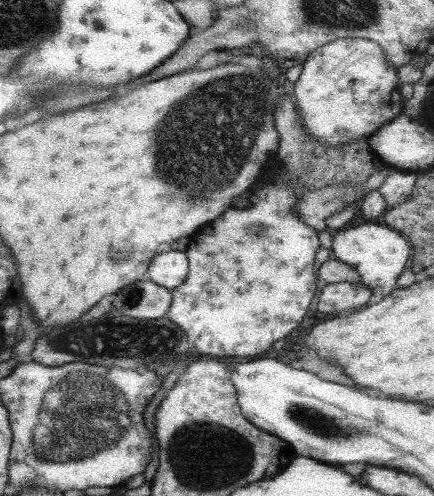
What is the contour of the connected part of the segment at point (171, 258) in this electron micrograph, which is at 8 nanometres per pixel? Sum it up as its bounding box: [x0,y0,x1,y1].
[147,248,186,289]

